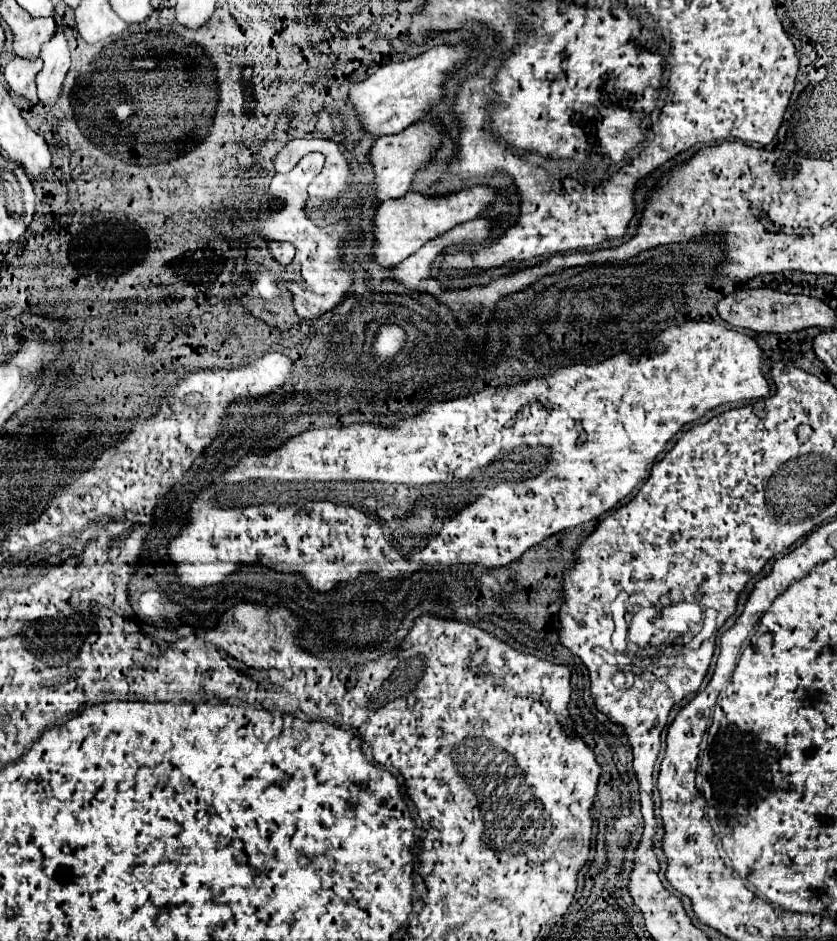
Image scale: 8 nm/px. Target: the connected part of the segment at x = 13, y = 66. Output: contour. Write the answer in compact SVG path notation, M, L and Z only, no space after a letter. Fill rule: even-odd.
M15 56L7 66L5 66L5 80L11 86L11 90L19 96L25 96L33 102L37 102L37 88L35 88L35 76L41 70L43 62L41 58L27 60Z

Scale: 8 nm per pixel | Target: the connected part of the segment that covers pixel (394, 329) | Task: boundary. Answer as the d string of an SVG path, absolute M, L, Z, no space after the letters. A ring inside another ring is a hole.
M383 324L377 332L377 338L375 338L375 358L377 360L387 360L391 356L395 356L403 344L405 344L405 332L403 328L395 326L395 324Z

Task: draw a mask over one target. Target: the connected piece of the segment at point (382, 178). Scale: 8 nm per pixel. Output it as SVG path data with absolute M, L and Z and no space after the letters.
M417 122L409 128L405 128L401 134L377 138L371 144L369 154L367 154L369 162L373 164L373 172L375 172L375 180L371 184L375 202L385 202L389 198L405 196L409 192L409 186L411 186L415 172L423 170L429 164L431 156L435 154L435 150L441 144L441 138L443 138L441 128L431 122Z

